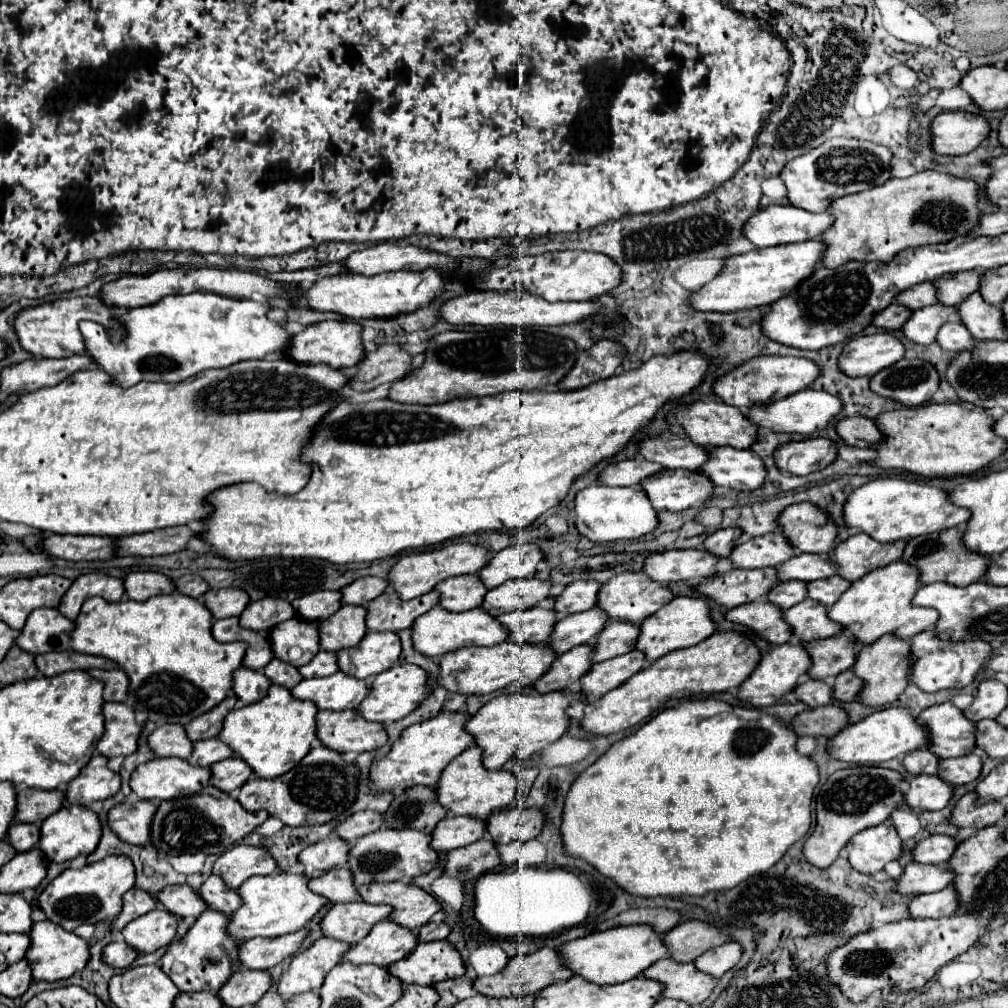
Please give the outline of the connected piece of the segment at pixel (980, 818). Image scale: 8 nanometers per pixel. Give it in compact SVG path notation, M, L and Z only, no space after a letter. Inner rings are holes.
M972 793L962 795L952 809L950 823L956 827L982 829L982 827L1002 821L1002 811L1006 811L1006 807L1000 801L990 801L980 807L976 807L974 801L976 801L976 795L972 795Z

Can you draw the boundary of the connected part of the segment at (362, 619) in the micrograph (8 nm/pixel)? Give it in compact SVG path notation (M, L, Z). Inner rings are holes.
M342 605L334 615L326 621L318 623L320 649L324 651L340 651L360 643L366 633L366 609L360 605Z

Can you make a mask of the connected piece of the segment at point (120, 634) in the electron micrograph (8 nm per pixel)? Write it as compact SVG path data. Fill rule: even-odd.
M172 593L172 595L160 595L160 597L152 597L150 601L130 601L130 599L122 599L118 603L106 603L104 599L92 597L90 601L86 601L82 605L82 611L78 615L78 619L74 621L74 629L70 633L70 649L76 653L86 653L86 655L100 655L106 657L110 661L114 661L126 675L128 675L128 705L134 705L134 711L144 713L148 721L154 721L156 725L164 725L164 723L180 723L186 725L190 719L210 711L212 707L216 707L222 699L226 699L228 691L232 689L232 673L242 665L242 655L246 653L246 643L218 643L212 635L210 635L210 627L212 627L212 619L210 619L210 611L206 611L202 607L202 603L198 599L180 595L180 593Z

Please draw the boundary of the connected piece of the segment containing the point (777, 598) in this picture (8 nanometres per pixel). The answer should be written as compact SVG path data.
M786 581L778 583L770 593L768 601L780 609L790 609L792 605L806 599L806 583L804 581Z

